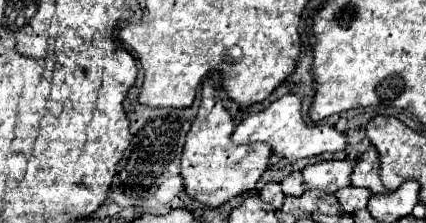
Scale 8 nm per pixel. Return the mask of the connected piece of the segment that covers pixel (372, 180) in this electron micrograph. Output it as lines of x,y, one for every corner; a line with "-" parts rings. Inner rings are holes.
370,147
356,163
352,173
352,185
368,187
372,193
388,193
388,189
380,181
380,155
374,147

